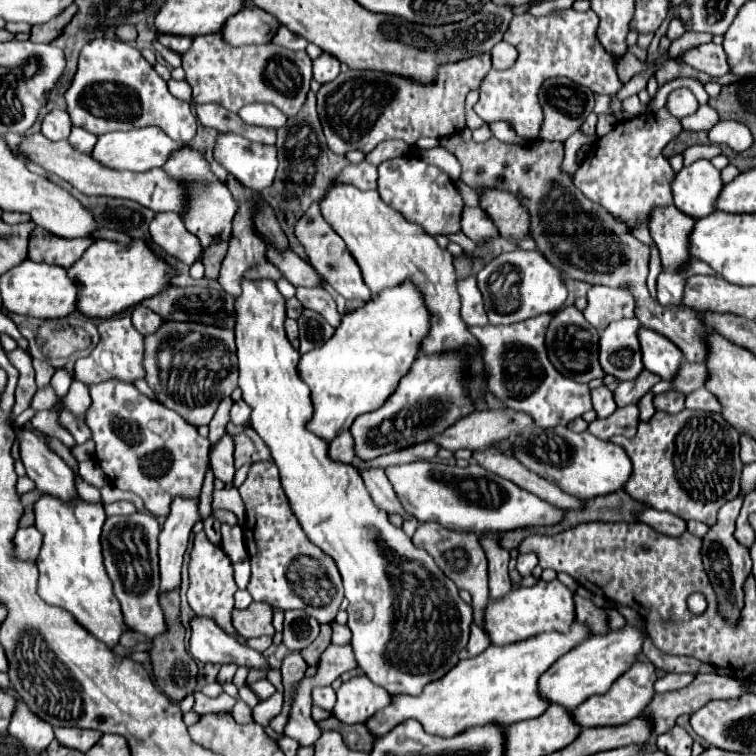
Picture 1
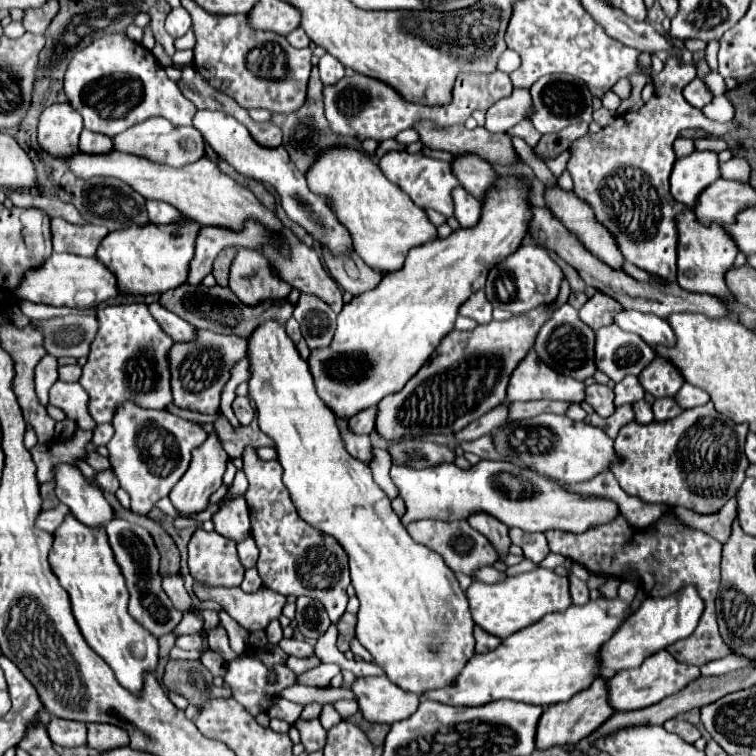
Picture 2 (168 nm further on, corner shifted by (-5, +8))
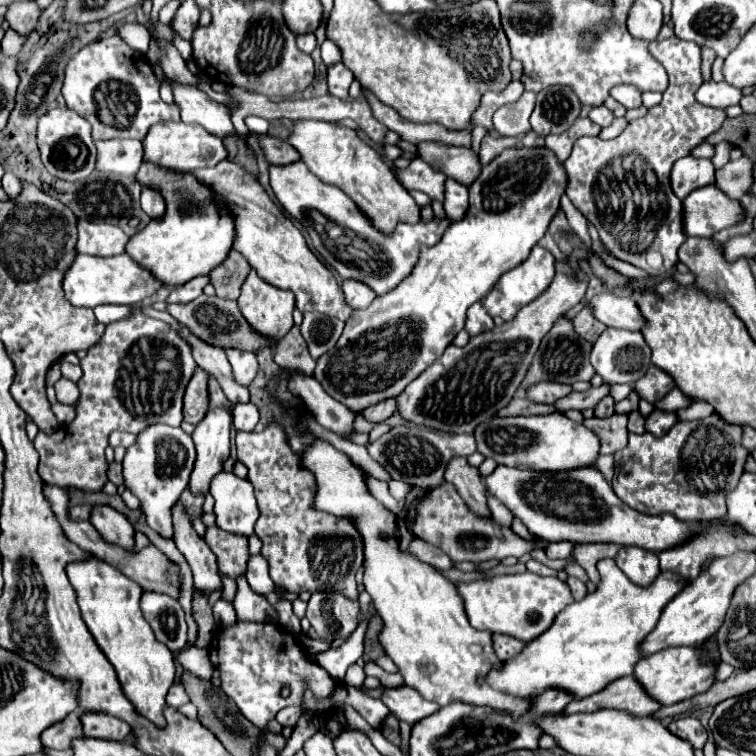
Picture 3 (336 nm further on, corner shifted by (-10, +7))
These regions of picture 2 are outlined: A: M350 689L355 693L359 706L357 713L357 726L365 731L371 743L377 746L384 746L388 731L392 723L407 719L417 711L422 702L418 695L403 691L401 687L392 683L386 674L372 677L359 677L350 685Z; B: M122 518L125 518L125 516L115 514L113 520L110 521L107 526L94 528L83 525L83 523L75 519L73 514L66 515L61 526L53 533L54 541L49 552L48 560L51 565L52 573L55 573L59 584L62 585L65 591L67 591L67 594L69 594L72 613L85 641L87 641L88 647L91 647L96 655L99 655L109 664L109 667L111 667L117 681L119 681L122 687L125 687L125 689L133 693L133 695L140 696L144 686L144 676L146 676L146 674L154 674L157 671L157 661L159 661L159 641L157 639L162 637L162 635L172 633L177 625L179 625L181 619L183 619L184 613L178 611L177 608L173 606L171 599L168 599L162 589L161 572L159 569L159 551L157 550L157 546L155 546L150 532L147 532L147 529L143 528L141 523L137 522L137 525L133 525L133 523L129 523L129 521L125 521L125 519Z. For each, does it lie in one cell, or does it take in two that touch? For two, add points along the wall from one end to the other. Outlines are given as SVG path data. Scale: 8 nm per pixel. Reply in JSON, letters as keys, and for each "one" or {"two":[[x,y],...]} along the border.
{"A":{"two":[[360,709],[362,715],[371,722],[382,722],[390,725]]},"B":{"two":[[104,527],[110,549],[121,569],[129,593],[128,612],[158,637]]}}

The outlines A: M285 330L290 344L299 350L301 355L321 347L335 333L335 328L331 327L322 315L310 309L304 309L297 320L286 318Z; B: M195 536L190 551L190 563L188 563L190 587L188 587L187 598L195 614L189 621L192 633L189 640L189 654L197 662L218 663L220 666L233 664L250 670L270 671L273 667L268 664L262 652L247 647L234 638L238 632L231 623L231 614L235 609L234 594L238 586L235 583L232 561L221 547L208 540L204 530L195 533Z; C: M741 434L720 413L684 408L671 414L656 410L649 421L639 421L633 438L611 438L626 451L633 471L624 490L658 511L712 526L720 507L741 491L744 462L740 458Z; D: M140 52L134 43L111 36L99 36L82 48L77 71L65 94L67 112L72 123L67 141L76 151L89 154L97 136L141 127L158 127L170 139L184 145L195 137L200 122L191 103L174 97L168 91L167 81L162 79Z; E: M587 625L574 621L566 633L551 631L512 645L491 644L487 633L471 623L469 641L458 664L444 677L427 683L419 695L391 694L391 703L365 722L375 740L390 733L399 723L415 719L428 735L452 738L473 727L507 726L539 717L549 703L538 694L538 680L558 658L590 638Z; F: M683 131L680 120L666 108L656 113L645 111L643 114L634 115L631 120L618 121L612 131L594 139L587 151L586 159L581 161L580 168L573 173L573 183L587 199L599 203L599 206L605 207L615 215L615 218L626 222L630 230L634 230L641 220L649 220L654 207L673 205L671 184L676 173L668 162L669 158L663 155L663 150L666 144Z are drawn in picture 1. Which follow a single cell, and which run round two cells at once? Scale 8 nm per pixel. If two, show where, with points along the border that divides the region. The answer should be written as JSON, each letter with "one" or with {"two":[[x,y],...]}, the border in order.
{"A":{"two":[[297,320],[298,335],[299,349]]},"B":{"two":[[195,616],[201,615],[211,618],[226,633],[233,637]]},"C":"one","D":{"two":[[72,126],[81,126],[96,136]]},"E":{"two":[[491,644],[478,654],[462,657]]},"F":"one"}

